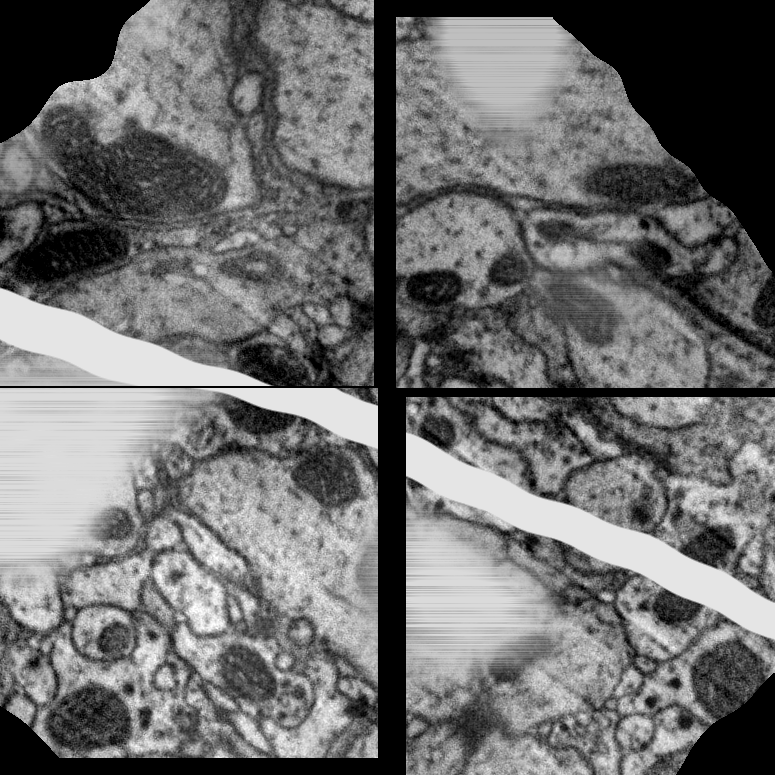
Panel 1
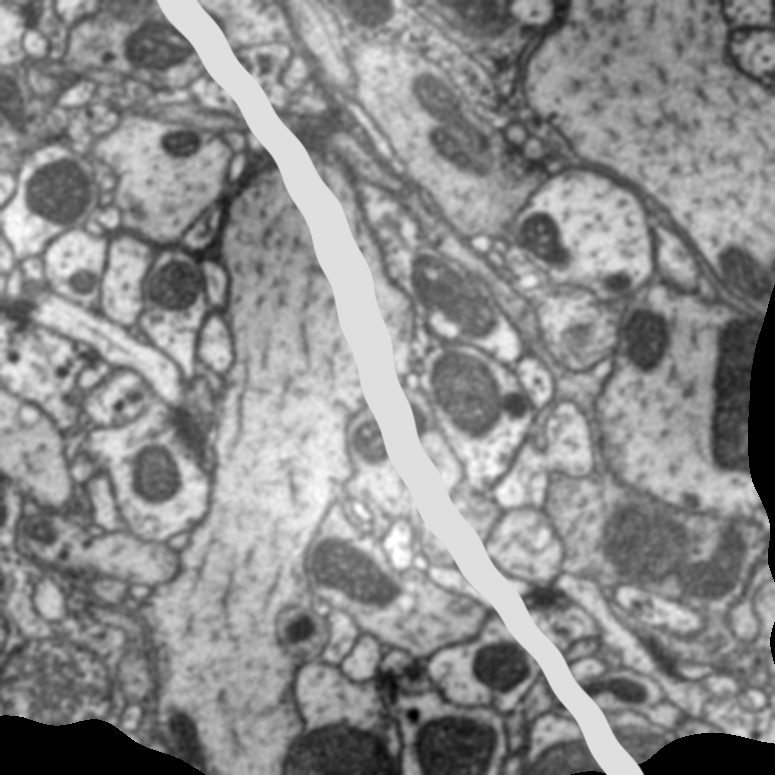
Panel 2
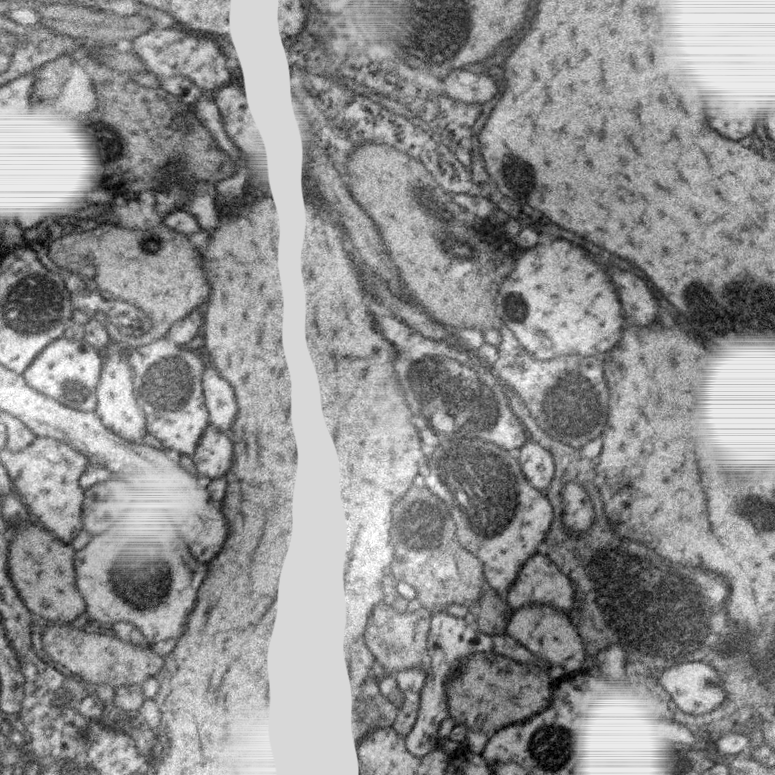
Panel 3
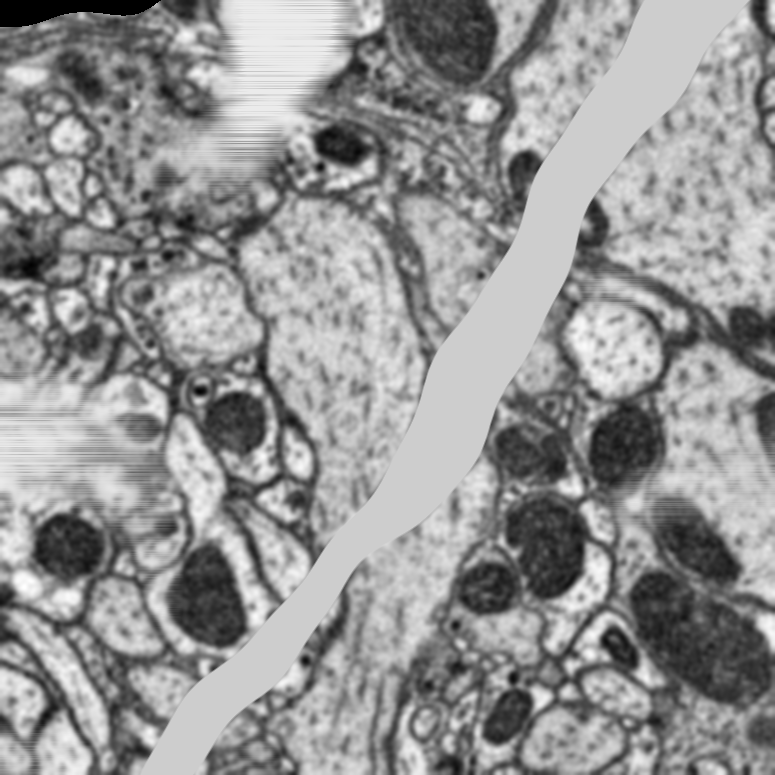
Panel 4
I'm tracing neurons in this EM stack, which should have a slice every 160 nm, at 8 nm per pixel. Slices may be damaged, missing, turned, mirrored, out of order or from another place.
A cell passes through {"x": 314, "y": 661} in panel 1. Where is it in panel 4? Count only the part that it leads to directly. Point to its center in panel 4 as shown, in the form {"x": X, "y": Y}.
{"x": 210, "y": 604}

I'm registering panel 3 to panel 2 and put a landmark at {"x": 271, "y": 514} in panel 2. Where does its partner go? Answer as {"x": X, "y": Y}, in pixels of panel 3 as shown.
{"x": 255, "y": 605}

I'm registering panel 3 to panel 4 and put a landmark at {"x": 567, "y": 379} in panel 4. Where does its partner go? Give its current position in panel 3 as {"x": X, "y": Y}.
{"x": 499, "y": 325}

